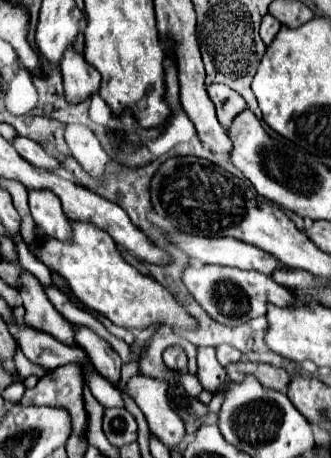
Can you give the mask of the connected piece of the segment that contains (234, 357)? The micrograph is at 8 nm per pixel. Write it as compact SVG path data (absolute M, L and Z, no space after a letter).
M218 345L216 347L216 359L220 361L220 365L228 365L228 363L234 363L234 361L240 361L242 359L242 353L230 345Z

